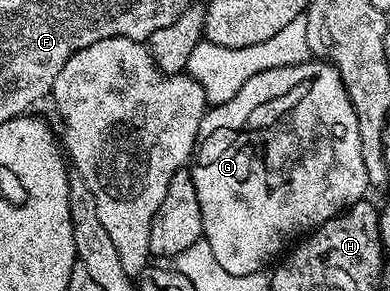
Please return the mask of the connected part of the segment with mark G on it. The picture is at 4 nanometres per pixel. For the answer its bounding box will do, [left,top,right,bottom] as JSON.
[190,59,370,275]

